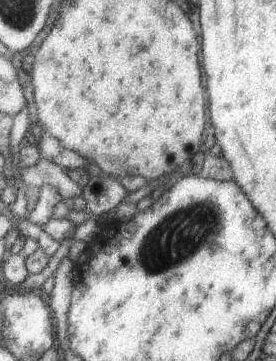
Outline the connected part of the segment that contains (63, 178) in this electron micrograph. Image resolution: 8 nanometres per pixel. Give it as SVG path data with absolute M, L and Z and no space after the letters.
M48 158L40 159L40 162L34 168L24 168L21 162L16 162L22 181L26 185L41 188L50 184L58 188L63 198L69 199L81 196L82 187L78 186L74 180L70 180L67 170L48 160Z

